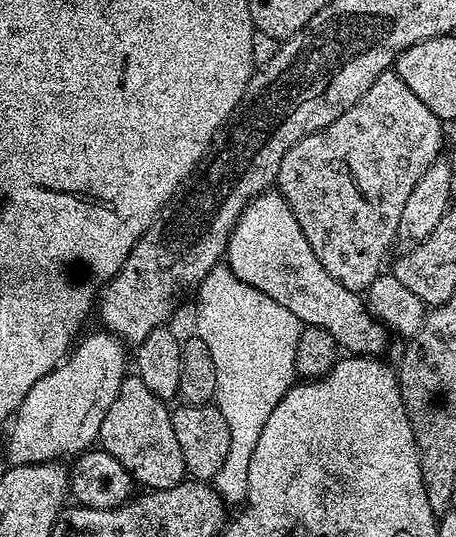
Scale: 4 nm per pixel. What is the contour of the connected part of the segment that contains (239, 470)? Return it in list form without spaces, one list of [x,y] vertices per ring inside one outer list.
[[[217,265],[201,281],[198,288],[200,294],[200,316],[196,319],[195,338],[206,341],[206,349],[210,349],[210,357],[214,357],[216,370],[215,406],[220,408],[222,417],[226,417],[226,425],[230,429],[230,449],[226,449],[226,461],[222,461],[222,469],[210,480],[225,504],[243,504],[248,498],[248,478],[250,477],[250,457],[258,446],[258,433],[266,426],[270,413],[274,413],[274,405],[282,401],[282,397],[293,386],[296,374],[296,350],[302,324],[290,309],[282,309],[278,301],[266,297],[258,289],[246,285],[227,265]]]

